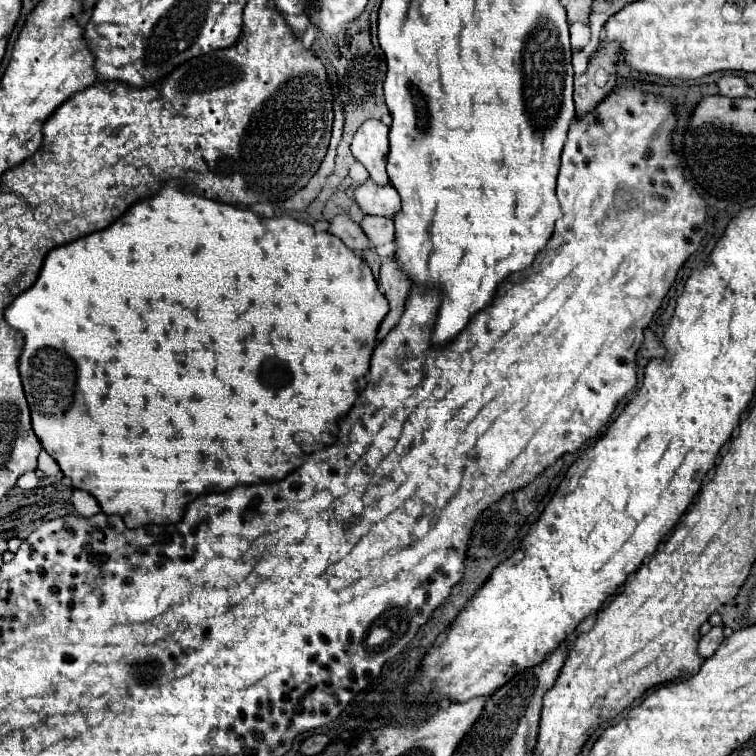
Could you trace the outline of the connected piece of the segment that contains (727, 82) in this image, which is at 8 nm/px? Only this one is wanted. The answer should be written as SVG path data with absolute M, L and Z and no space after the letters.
M725 75L719 79L719 93L725 97L745 97L749 93L749 85L743 77Z

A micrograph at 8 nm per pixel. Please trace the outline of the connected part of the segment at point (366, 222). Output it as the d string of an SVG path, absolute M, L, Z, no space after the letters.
M367 215L361 221L361 229L365 231L365 235L369 237L371 245L383 245L383 243L391 243L395 237L395 229L393 229L393 221L387 217L377 217L377 215Z

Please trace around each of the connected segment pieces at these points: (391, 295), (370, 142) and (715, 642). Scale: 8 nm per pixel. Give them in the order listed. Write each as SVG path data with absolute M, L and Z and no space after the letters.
M395 255L383 259L381 263L381 273L379 273L379 291L387 297L389 301L389 313L383 319L381 327L379 327L379 335L377 339L381 341L401 319L403 315L403 307L405 307L405 299L411 291L411 281L407 279L405 273L401 273Z
M369 119L357 129L351 141L353 157L367 167L371 179L379 185L389 183L389 177L385 171L387 151L389 151L387 133L389 133L389 127L385 123L381 123L379 119Z
M713 627L705 637L701 637L701 641L699 641L699 657L711 657L715 651L717 651L717 647L723 643L723 627Z

